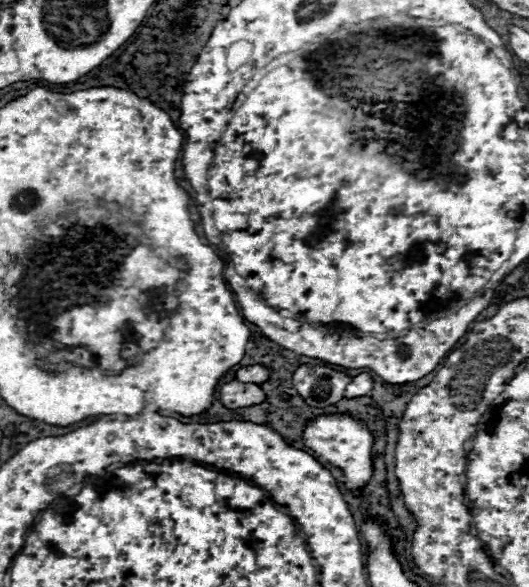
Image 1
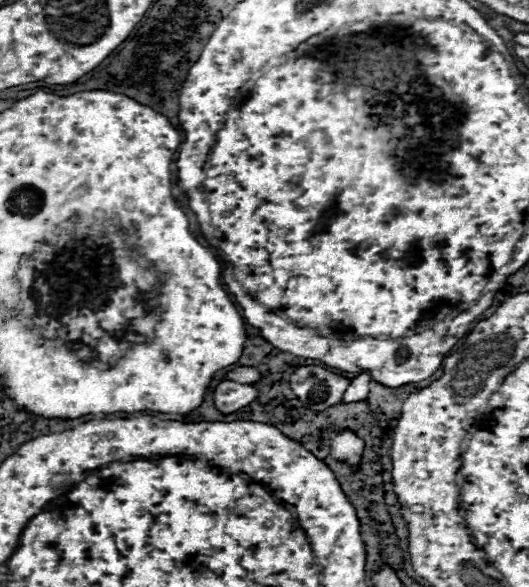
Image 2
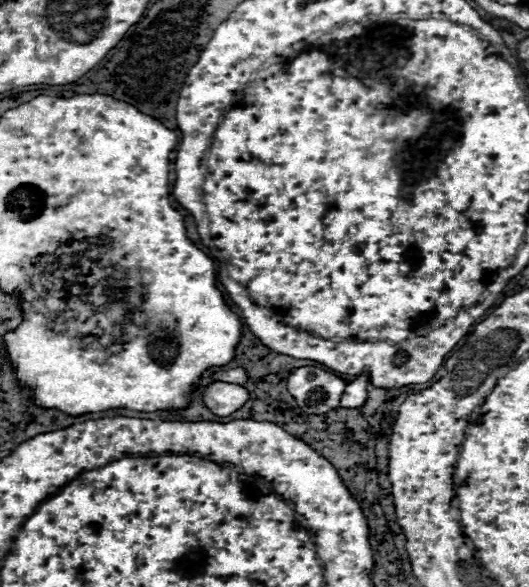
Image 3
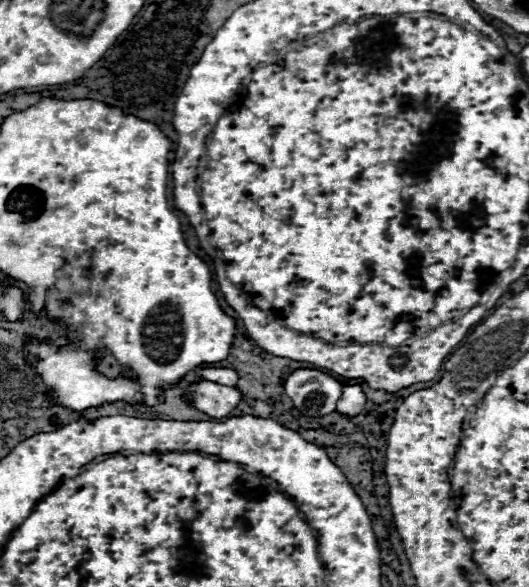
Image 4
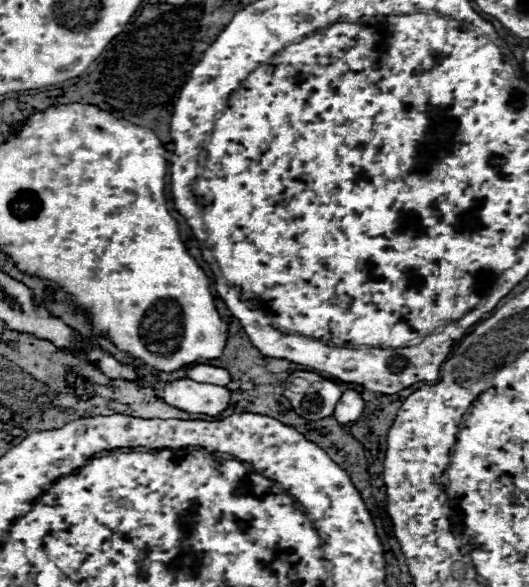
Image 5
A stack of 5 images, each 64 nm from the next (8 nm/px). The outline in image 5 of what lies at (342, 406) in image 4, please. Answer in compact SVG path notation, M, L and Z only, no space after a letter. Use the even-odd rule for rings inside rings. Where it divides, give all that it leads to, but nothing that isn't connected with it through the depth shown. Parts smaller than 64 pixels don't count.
M348 390L342 394L340 402L336 404L334 408L334 418L340 422L340 424L348 424L348 422L354 422L360 418L364 410L364 400L360 398L358 392L354 390Z

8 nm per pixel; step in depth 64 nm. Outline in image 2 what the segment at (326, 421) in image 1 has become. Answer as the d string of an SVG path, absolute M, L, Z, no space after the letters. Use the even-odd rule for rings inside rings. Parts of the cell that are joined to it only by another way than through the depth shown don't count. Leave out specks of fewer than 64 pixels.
M344 430L340 434L332 434L328 436L326 440L322 440L324 446L330 450L330 454L338 460L348 460L354 468L358 466L360 462L360 456L362 456L362 450L364 450L364 440L362 438L356 438L354 432L350 430Z

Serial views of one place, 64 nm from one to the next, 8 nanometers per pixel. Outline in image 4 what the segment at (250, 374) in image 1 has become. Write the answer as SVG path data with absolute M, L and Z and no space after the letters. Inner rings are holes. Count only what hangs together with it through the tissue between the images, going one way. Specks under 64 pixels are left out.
M200 368L198 376L202 380L210 380L216 384L226 384L226 386L234 386L238 380L238 374L232 368Z

